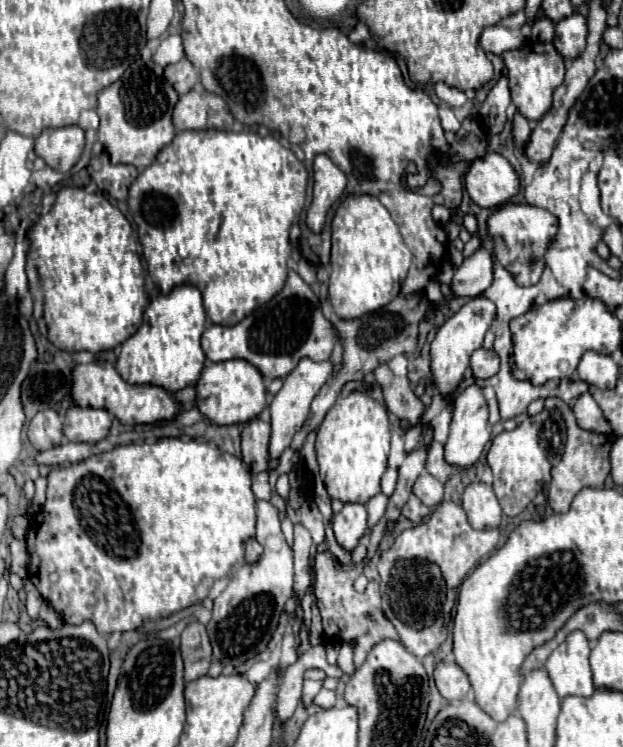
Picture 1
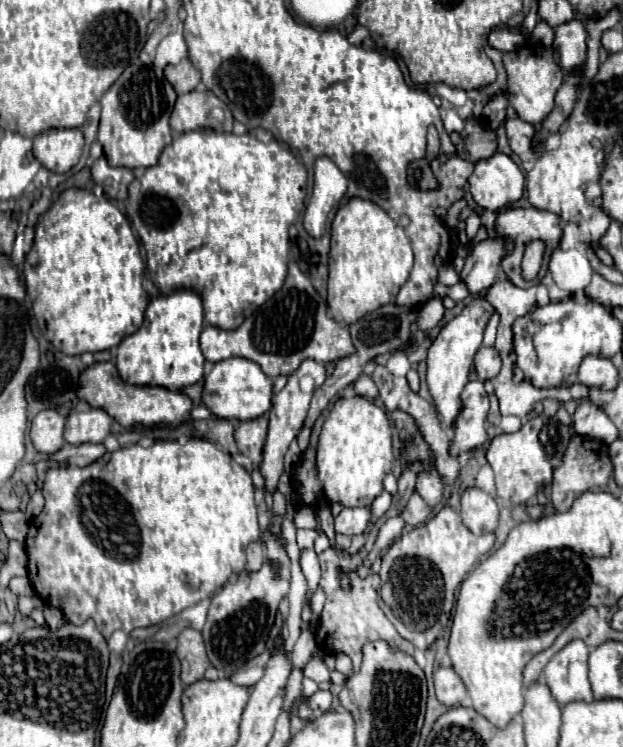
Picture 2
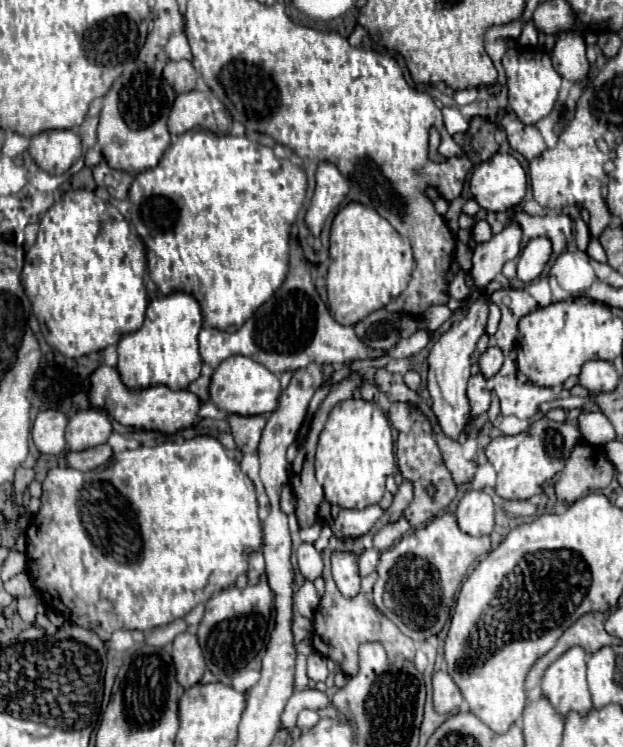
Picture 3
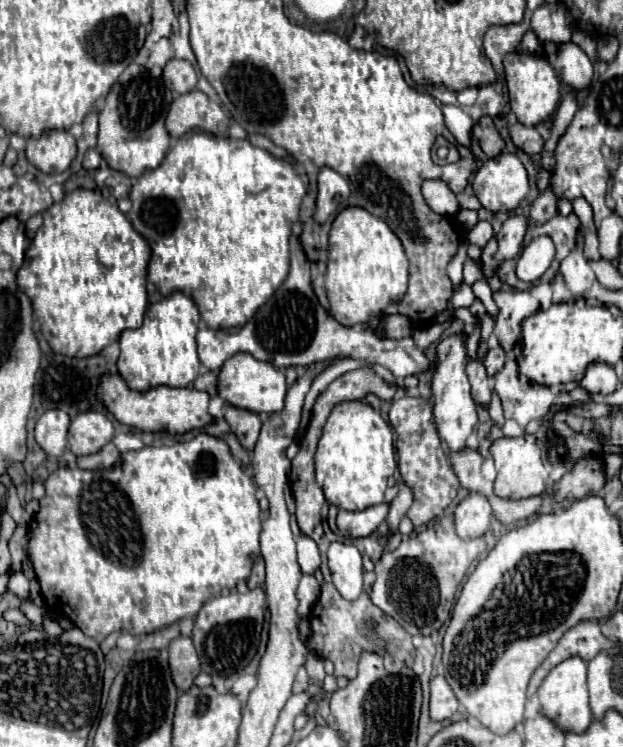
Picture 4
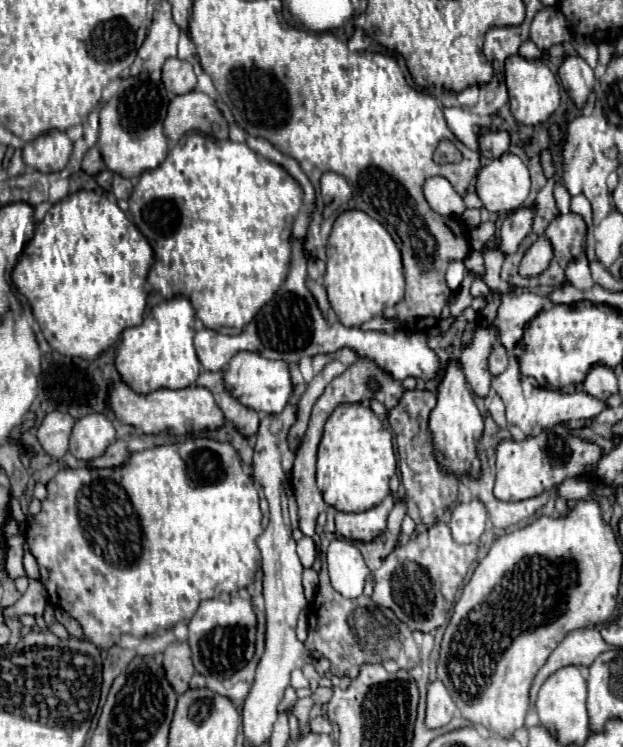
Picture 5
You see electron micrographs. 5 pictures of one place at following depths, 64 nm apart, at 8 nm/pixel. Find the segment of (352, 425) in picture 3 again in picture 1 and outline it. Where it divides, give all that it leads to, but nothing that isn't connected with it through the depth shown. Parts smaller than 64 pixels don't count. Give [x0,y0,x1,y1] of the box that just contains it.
[316,392,390,504]

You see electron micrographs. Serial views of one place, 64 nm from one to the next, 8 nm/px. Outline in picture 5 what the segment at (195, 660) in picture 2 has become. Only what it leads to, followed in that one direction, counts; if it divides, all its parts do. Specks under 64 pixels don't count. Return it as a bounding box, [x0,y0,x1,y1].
[164,644,194,696]

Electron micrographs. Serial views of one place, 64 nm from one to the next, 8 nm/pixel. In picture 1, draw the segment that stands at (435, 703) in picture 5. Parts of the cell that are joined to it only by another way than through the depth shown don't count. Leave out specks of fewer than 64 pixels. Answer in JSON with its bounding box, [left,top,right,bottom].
[434,662,470,702]

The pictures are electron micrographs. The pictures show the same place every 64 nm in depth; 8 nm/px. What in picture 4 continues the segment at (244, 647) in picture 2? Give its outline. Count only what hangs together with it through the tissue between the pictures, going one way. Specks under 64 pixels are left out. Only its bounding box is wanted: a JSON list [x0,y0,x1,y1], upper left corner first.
[192,588,266,676]

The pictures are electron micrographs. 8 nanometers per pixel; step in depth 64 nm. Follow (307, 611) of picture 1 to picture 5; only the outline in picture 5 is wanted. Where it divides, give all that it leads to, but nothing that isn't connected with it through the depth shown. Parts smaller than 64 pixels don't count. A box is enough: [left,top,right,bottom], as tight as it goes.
[298,536,314,568]

